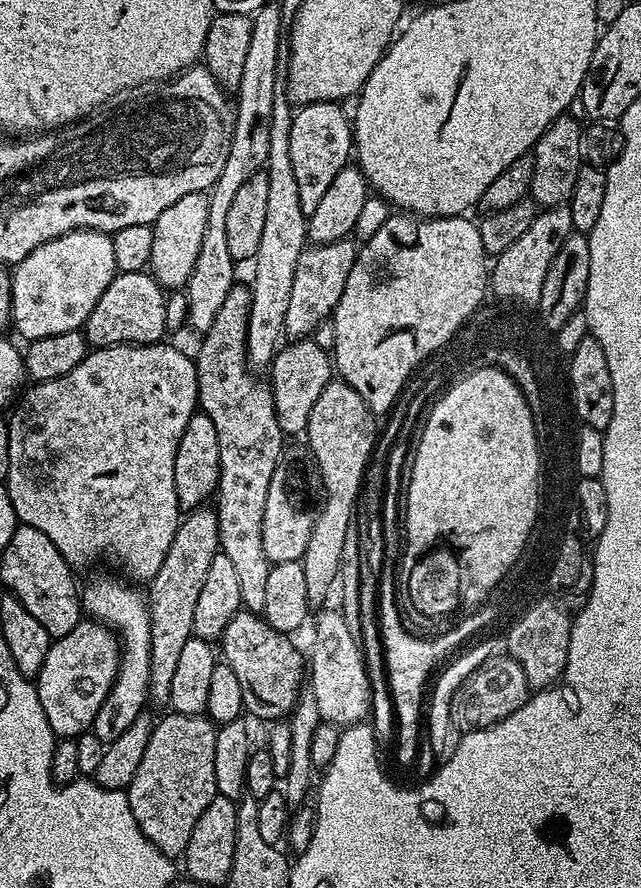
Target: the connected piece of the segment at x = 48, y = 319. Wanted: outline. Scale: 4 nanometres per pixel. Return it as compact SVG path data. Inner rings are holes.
M80 228L54 238L26 254L24 261L11 269L11 327L24 342L83 329L90 310L98 306L98 298L117 274L109 233Z

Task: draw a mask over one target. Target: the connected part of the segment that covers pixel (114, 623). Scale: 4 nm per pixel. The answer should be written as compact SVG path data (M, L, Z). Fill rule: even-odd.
M96 576L82 588L82 608L91 619L107 624L118 633L122 641L120 669L116 671L114 682L102 702L98 706L98 714L94 718L91 731L105 742L120 737L130 722L145 711L144 703L149 703L148 671L150 670L150 614L148 602L143 591L140 592L135 583L127 579L115 580L112 576Z

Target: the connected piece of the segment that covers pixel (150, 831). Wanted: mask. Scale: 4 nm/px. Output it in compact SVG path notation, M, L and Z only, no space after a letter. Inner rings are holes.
M169 711L168 716L152 725L150 742L146 742L146 754L138 774L127 788L130 810L146 838L162 850L162 854L173 858L183 857L186 842L194 830L194 822L202 810L218 794L214 778L214 744L217 725L207 715L187 716Z

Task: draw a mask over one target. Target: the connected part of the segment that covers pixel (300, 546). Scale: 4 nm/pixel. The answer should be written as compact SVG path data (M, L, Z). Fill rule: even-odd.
M285 455L274 470L274 478L270 478L266 514L262 514L262 550L266 552L269 565L303 560L306 542L310 542L310 530L316 521L314 500L312 504L314 464L304 456Z

